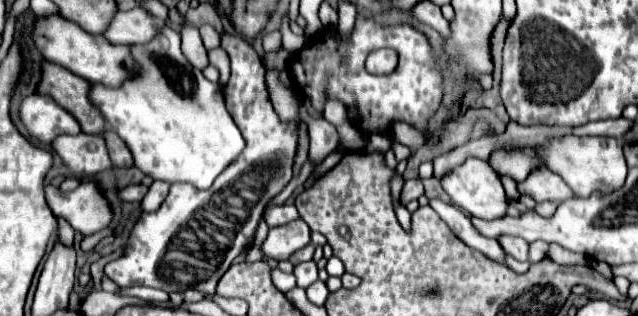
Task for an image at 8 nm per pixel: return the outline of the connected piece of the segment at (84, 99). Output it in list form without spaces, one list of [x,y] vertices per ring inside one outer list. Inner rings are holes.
[[[44,62],[42,70],[44,74],[38,92],[50,94],[62,108],[66,108],[80,122],[82,132],[104,134],[106,120],[102,118],[100,110],[90,102],[92,84],[52,62]]]

